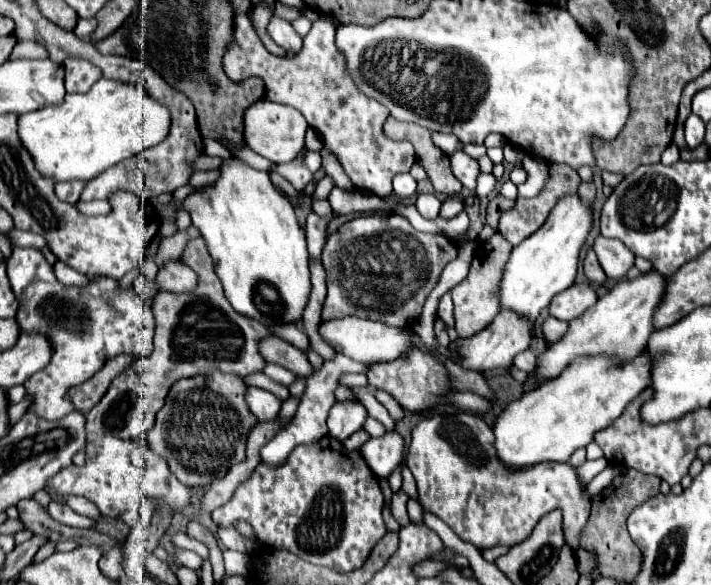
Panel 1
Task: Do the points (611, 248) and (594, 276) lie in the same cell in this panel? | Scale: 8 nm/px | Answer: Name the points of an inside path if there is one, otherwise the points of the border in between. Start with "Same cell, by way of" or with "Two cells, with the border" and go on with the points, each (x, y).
Two cells, with the border (592, 247), (608, 278)

